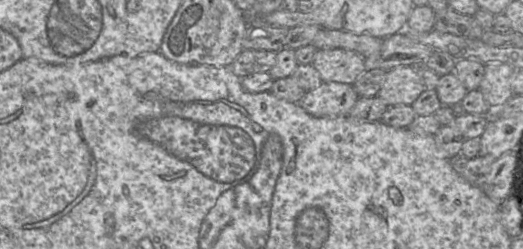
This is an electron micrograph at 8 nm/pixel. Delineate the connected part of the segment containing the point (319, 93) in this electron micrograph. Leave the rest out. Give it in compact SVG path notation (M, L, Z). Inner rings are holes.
M323 82L307 91L298 104L314 117L348 116L359 99L352 84Z

